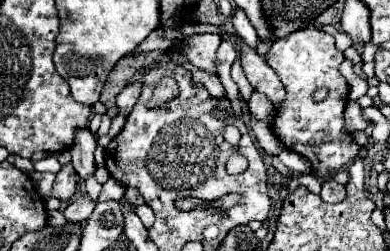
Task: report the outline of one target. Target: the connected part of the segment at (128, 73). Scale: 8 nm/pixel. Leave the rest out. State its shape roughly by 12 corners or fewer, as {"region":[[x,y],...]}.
{"region":[[161,51],[127,55],[109,73],[101,91],[107,113],[117,115],[115,97]]}

